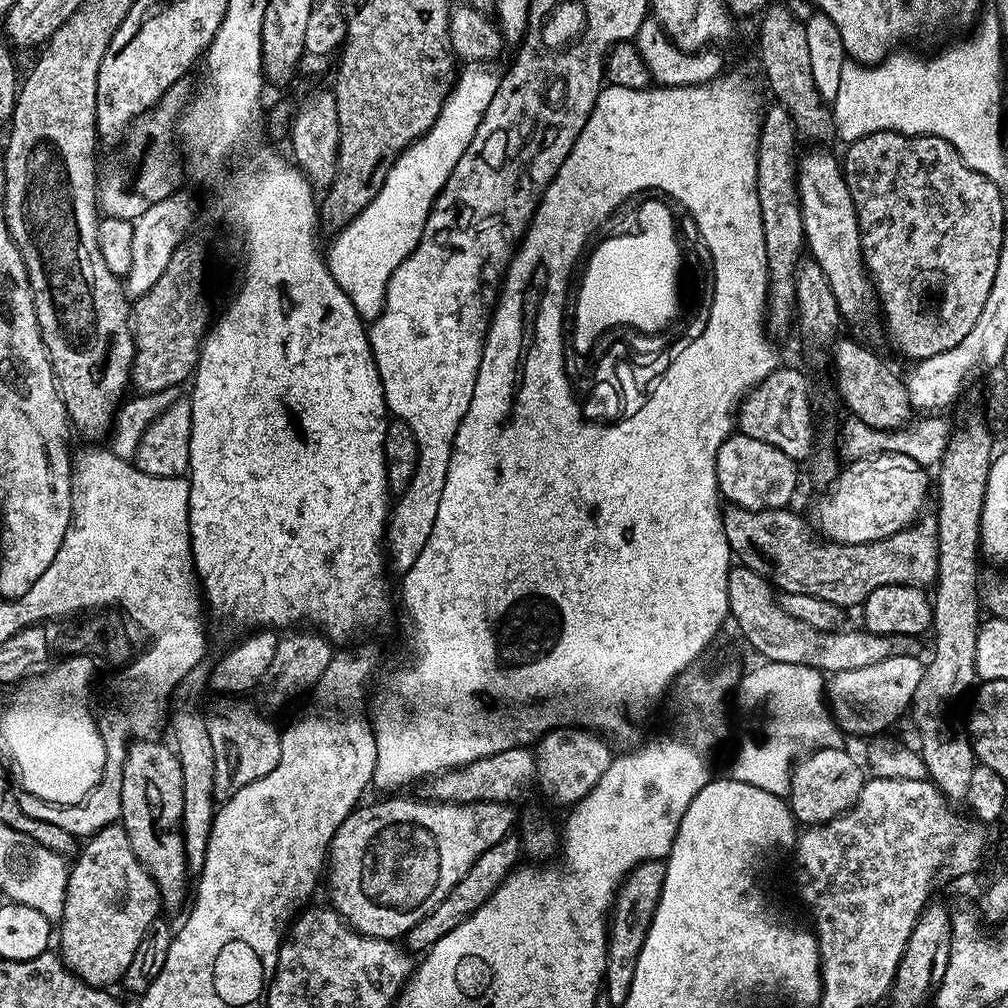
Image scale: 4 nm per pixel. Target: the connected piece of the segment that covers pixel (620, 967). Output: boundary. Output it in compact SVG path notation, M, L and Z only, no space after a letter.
M644 860L624 878L616 902L610 913L608 925L608 971L606 973L606 995L614 1006L623 1006L634 982L634 970L638 954L646 942L646 934L654 922L658 902L662 898L662 886L666 882L664 860Z

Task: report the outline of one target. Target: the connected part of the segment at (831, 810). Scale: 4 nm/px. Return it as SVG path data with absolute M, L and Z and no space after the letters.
M819 748L804 756L792 769L792 781L786 799L792 815L801 825L825 824L855 806L866 772L862 764L860 769L859 762L845 748Z

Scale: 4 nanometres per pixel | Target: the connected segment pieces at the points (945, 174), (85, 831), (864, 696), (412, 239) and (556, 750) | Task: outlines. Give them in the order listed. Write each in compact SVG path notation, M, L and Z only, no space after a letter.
M882 132L868 134L849 143L842 155L842 167L844 180L848 183L848 190L852 195L852 204L858 214L858 226L860 227L860 241L864 251L864 265L868 268L868 274L872 277L876 287L879 307L882 309L882 320L888 323L888 332L892 340L909 356L909 361L919 362L930 358L934 354L942 354L966 334L970 334L970 326L978 322L978 314L982 314L982 306L986 306L986 294L990 294L990 286L994 286L994 274L998 270L998 252L1002 250L1002 236L1006 231L1004 225L1004 200L1000 197L1001 185L976 172L961 156L950 142L946 142L937 136L907 136L901 132Z
M117 711L112 724L103 733L106 760L101 780L90 790L88 796L80 804L66 806L47 804L46 801L39 800L36 795L21 791L16 799L20 804L22 813L28 814L30 818L36 818L39 821L56 823L58 826L62 826L62 830L70 830L70 834L77 838L89 838L102 830L103 827L117 823L122 810L122 770L126 766L128 745L133 739L128 732L128 728L132 728L132 719Z
M893 654L887 656L882 662L874 662L870 666L862 666L862 670L846 670L845 672L837 672L831 677L831 691L837 692L850 707L856 711L856 716L860 719L860 724L868 732L876 732L872 734L884 734L888 727L911 706L916 700L916 695L921 695L922 689L926 684L926 664L922 659L916 656L899 656Z
M469 63L461 68L460 77L455 77L454 87L428 133L418 137L388 165L382 188L370 206L335 233L336 241L332 249L327 249L328 269L334 282L354 302L354 310L365 322L380 317L392 272L419 246L436 195L444 189L458 158L470 146L484 120L486 106L490 106L490 98L494 98L500 85L500 76L492 73L487 63Z
M557 726L543 733L539 744L535 783L538 788L540 784L541 794L552 804L571 806L578 803L583 796L590 794L590 790L594 790L598 778L606 774L614 759L612 744L599 731L590 728Z

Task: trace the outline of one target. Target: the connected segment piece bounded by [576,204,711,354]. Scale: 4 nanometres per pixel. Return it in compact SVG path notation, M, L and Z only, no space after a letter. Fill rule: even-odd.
M648 204L643 215L636 236L624 236L624 240L604 244L604 248L596 252L592 268L588 268L584 296L580 296L580 328L576 328L576 336L580 336L580 354L610 350L612 342L620 342L624 336L644 334L672 320L672 314L680 314L694 299L688 288L695 286L696 276L688 272L688 267L699 260L704 266L711 263L706 238L679 232L684 230L678 227L678 218L672 208ZM656 244L668 248L668 252L655 252Z

